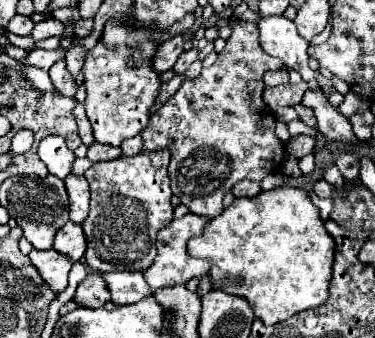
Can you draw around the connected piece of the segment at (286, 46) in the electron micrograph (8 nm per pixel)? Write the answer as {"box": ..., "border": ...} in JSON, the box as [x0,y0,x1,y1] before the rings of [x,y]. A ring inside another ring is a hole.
{"box":[258,16,334,97],"border":[[[268,16],[258,20],[260,30],[260,46],[266,54],[276,56],[284,62],[284,66],[294,68],[304,80],[316,78],[323,92],[328,97],[334,90],[330,79],[320,76],[312,68],[308,68],[308,42],[302,40],[302,36],[296,32],[296,26],[292,20],[286,20],[284,16]]]}

